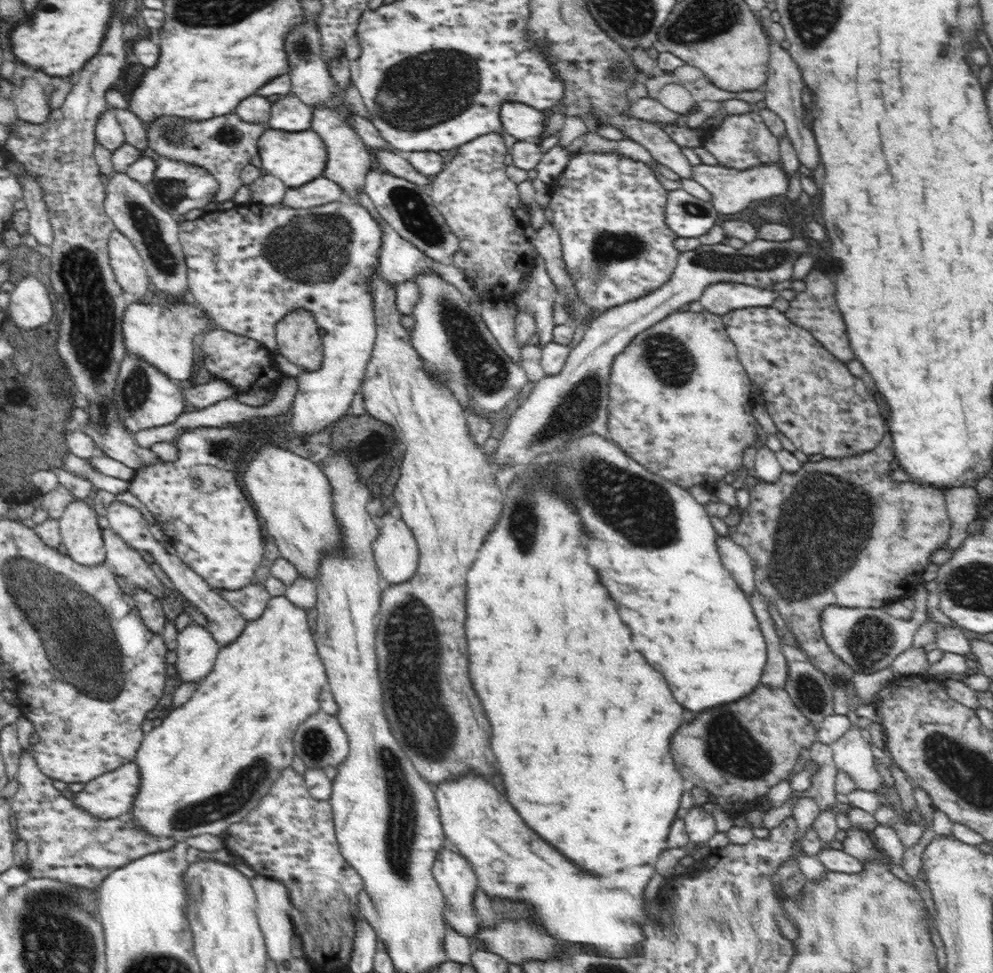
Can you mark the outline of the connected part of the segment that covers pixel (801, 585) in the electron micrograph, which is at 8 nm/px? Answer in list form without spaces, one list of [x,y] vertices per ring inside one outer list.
[[[887,431],[883,439],[870,451],[864,451],[852,458],[843,459],[825,459],[813,458],[806,464],[803,464],[798,472],[782,472],[780,478],[773,483],[759,480],[757,484],[750,491],[750,504],[748,505],[748,512],[744,510],[742,520],[738,523],[738,532],[731,530],[730,537],[736,541],[738,545],[744,547],[746,552],[751,556],[755,572],[755,588],[761,594],[766,595],[769,601],[776,606],[776,609],[786,622],[788,631],[794,634],[800,650],[804,651],[804,655],[810,658],[812,664],[816,665],[824,675],[832,677],[832,680],[838,684],[842,684],[845,678],[848,680],[854,673],[853,668],[850,668],[841,658],[838,658],[832,649],[828,646],[821,631],[820,613],[824,610],[824,606],[830,604],[840,604],[846,608],[878,608],[896,602],[900,596],[908,595],[915,586],[921,581],[921,573],[925,566],[930,563],[930,554],[937,548],[947,548],[949,540],[949,530],[951,529],[950,517],[946,508],[945,492],[938,487],[927,488],[926,485],[920,485],[914,481],[898,482],[896,478],[892,478],[890,473],[894,471],[893,463],[895,462],[894,455],[894,439],[892,433]]]

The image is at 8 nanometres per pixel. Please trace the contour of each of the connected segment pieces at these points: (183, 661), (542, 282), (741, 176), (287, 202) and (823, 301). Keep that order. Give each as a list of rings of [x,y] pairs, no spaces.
[[[195,622],[179,632],[175,665],[182,683],[202,680],[212,670],[220,647],[208,630]]]
[[[538,254],[530,272],[530,280],[523,284],[523,290],[512,298],[517,310],[528,311],[536,319],[540,346],[553,342],[556,325],[552,316],[554,302],[561,302],[559,290],[551,281],[545,260]]]
[[[704,163],[692,167],[692,178],[702,184],[711,194],[710,203],[720,213],[736,214],[742,212],[756,200],[783,195],[789,189],[789,179],[785,175],[782,164],[768,164],[768,166],[754,166],[748,170],[736,170],[720,165],[706,165]]]
[[[322,176],[298,188],[289,188],[280,203],[288,208],[316,208],[343,199],[344,192],[340,186]]]
[[[812,269],[804,279],[806,289],[803,292],[797,292],[795,299],[790,301],[790,306],[785,313],[788,320],[793,324],[808,330],[818,340],[826,350],[828,350],[836,359],[844,364],[855,360],[854,352],[850,347],[849,339],[846,334],[844,320],[840,316],[840,310],[834,302],[834,282],[820,270]]]

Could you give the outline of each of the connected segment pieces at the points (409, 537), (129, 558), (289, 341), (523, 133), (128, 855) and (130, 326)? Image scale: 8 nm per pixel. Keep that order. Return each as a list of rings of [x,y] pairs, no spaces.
[[[390,514],[377,520],[379,533],[372,543],[376,566],[390,585],[415,575],[419,550],[413,532],[400,518]]]
[[[101,529],[106,549],[106,562],[113,572],[126,578],[130,585],[140,587],[154,595],[164,597],[166,587],[154,575],[150,565],[136,549],[128,546],[112,529]]]
[[[304,308],[288,311],[288,314],[276,324],[276,343],[279,347],[279,353],[299,367],[300,371],[316,372],[324,360],[323,337],[318,334],[318,329],[319,325],[312,312]]]
[[[503,102],[499,113],[504,131],[517,141],[537,140],[544,133],[544,122],[548,114],[526,103]]]
[[[22,751],[18,770],[14,779],[18,782],[17,792],[10,799],[11,812],[16,817],[17,833],[20,839],[26,842],[28,847],[26,872],[34,879],[51,879],[60,884],[85,887],[88,891],[97,891],[100,884],[112,872],[131,864],[132,860],[138,860],[146,854],[168,851],[176,844],[176,839],[154,837],[134,823],[132,814],[124,814],[118,818],[101,820],[92,814],[82,810],[74,803],[73,799],[66,799],[54,785],[53,779],[46,776],[38,767],[34,755],[30,751]]]
[[[182,299],[164,305],[139,303],[130,300],[123,316],[123,336],[127,354],[134,354],[158,368],[169,379],[185,385],[192,372],[194,337],[206,334],[217,326],[206,316],[198,304],[186,303]]]

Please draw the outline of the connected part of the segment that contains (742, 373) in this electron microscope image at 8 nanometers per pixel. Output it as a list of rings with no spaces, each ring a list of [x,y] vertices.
[[[706,310],[676,311],[640,332],[624,352],[614,357],[609,384],[607,438],[650,472],[686,490],[696,485],[714,485],[726,474],[738,472],[743,464],[742,452],[754,445],[752,384],[726,333],[722,315]]]

